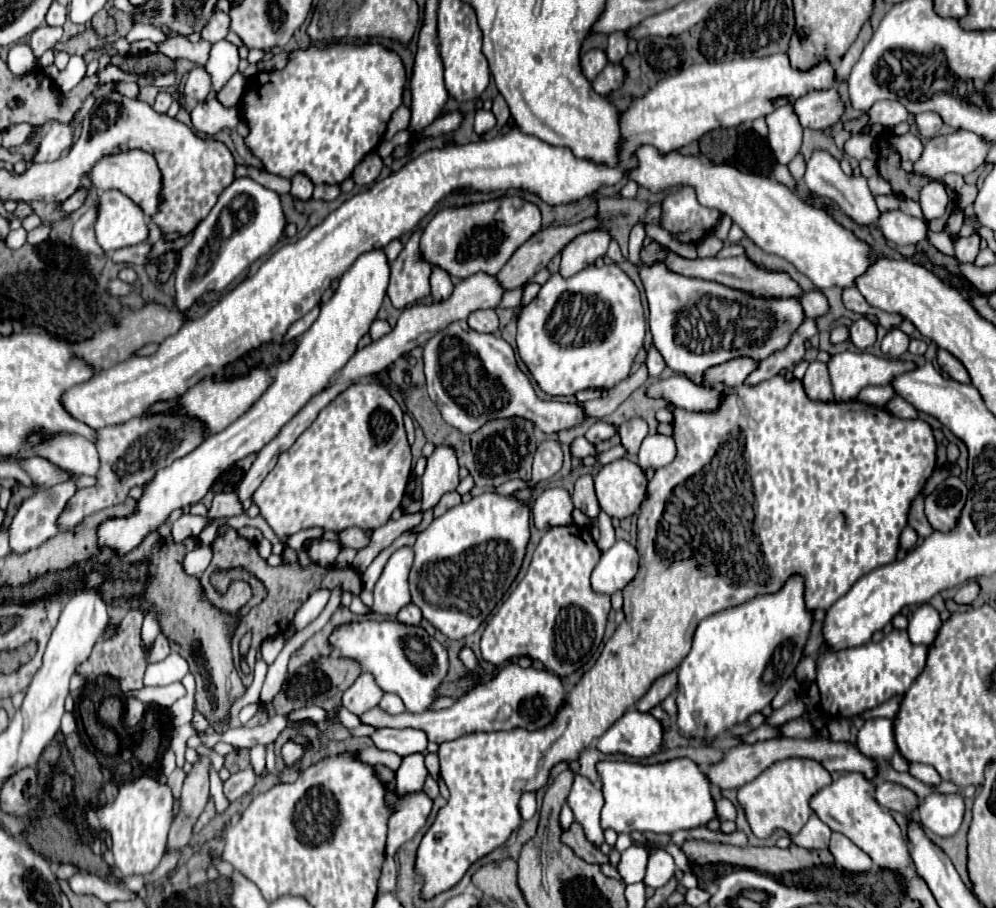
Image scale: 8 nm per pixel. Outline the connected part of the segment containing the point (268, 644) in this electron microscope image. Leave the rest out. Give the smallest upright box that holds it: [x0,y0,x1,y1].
[261,634,285,666]

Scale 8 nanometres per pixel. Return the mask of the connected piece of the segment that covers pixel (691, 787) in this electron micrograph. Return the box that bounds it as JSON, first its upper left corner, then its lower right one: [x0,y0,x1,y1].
[595,758,715,834]

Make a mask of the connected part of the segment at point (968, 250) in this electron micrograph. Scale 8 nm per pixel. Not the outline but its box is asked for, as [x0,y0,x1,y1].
[955,236,979,264]

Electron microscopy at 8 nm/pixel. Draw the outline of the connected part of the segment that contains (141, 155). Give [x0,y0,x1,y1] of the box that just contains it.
[85,150,161,216]

